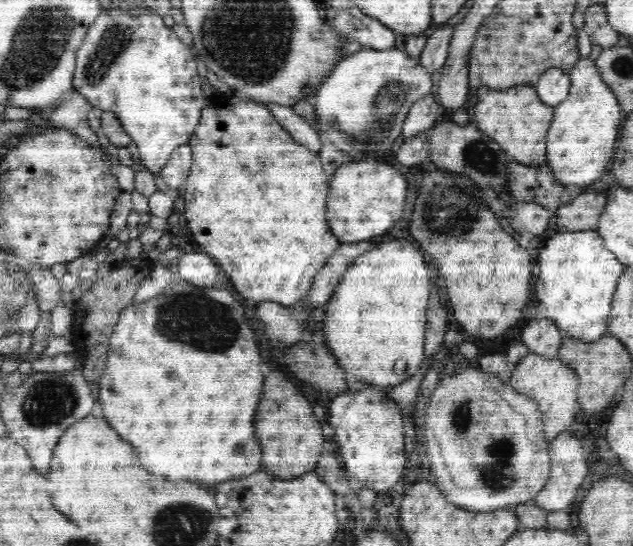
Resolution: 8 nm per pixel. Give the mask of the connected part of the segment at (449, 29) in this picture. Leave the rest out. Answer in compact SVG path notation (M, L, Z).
M440 25L432 27L423 47L422 53L417 58L419 64L431 75L437 75L440 67L447 60L449 52L449 39L454 31L455 25Z

